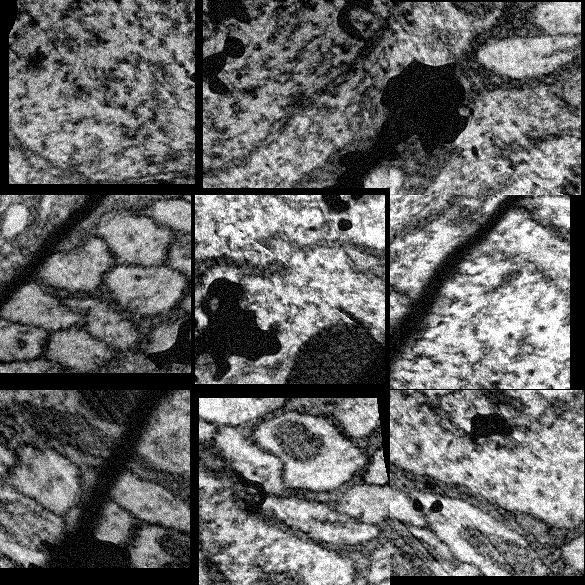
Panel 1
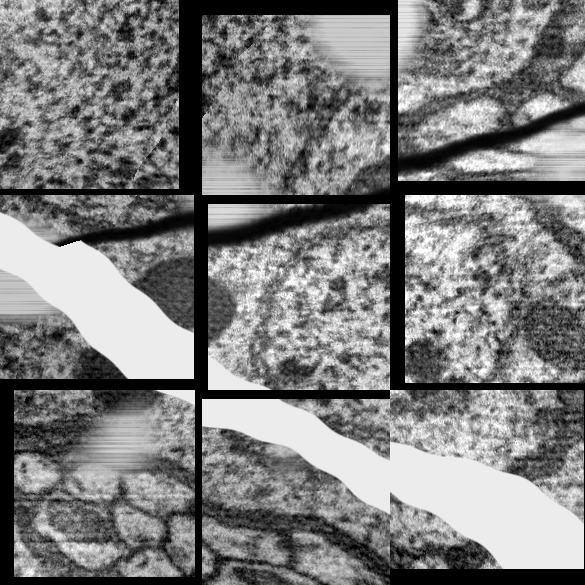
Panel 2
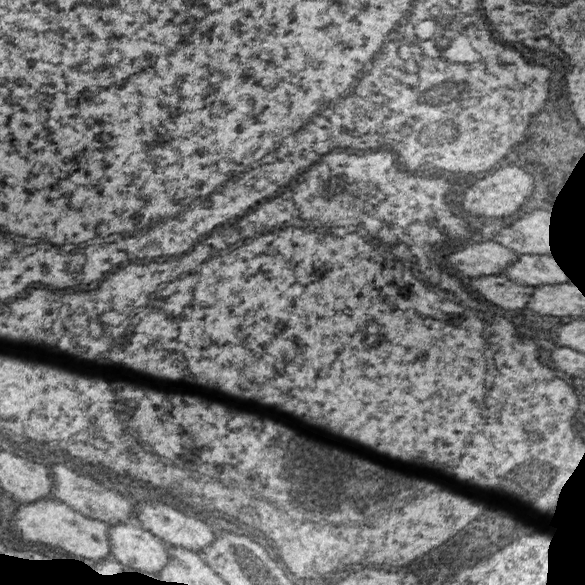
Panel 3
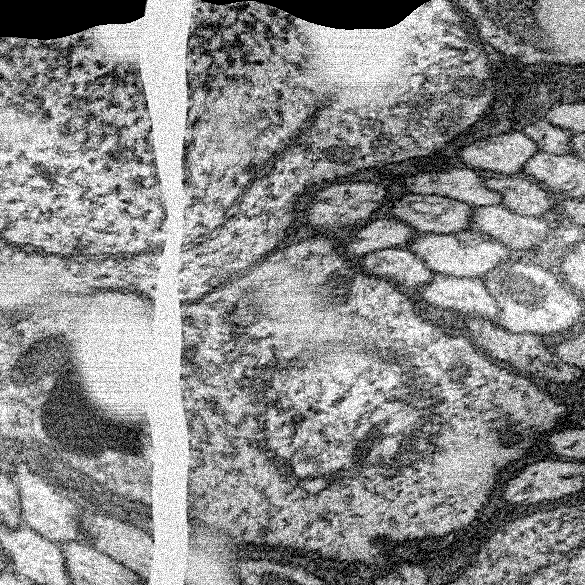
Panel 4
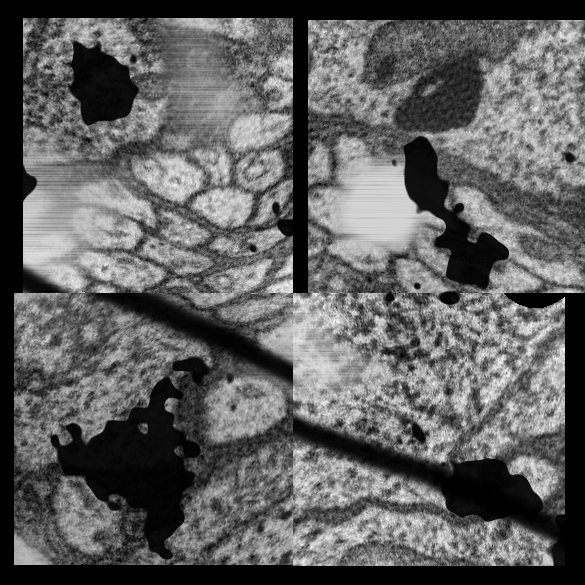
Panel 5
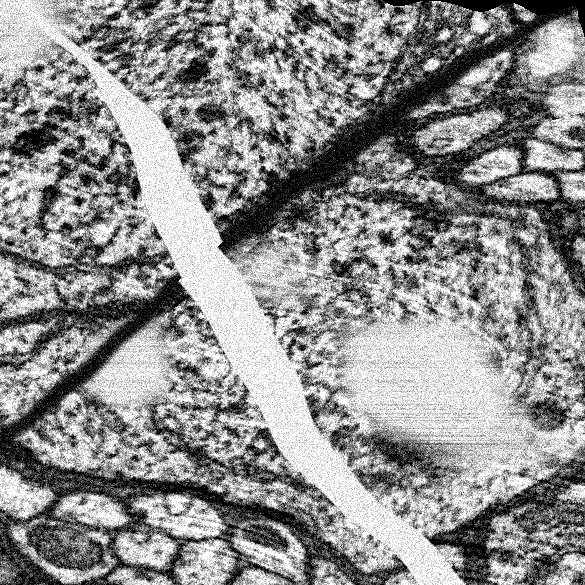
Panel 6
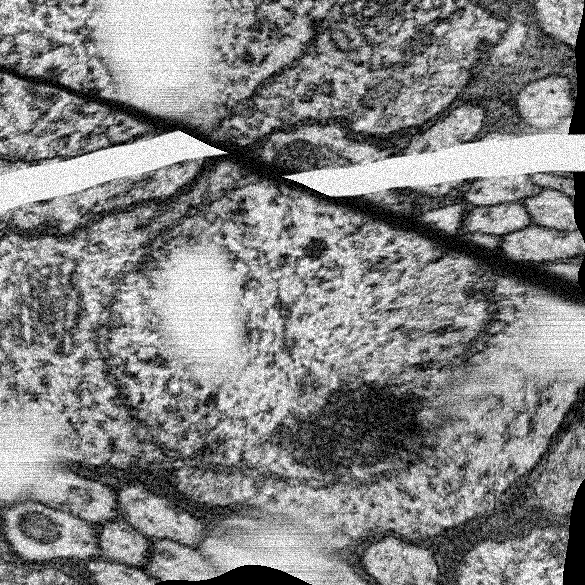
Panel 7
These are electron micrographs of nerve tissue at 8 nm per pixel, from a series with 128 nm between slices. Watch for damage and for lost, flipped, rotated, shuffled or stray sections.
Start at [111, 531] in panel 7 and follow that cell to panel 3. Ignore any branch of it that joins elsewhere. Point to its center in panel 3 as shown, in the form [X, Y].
[136, 547]

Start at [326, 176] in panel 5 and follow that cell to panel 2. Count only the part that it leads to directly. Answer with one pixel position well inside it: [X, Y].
[95, 482]

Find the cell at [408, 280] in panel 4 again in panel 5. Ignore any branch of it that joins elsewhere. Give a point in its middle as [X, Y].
[58, 278]

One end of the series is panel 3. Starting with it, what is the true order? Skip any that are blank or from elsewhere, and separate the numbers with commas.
3, 7, 6, 2, 1, 4, 5

